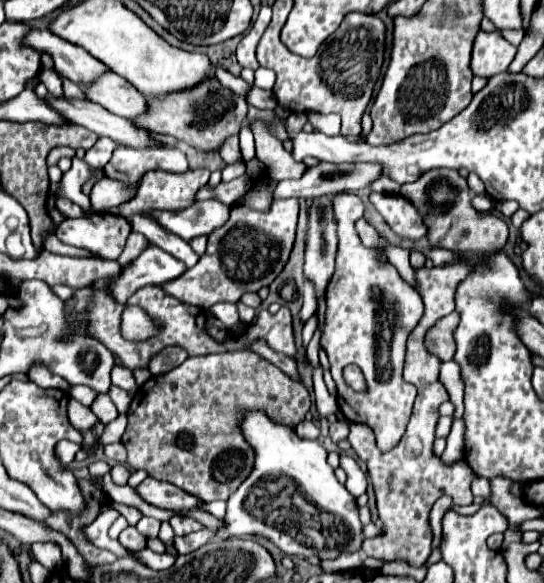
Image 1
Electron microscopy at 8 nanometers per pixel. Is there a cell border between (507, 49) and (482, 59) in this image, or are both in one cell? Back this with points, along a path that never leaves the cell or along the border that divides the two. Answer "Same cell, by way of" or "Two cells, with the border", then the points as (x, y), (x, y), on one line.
Same cell, by way of (493, 47)

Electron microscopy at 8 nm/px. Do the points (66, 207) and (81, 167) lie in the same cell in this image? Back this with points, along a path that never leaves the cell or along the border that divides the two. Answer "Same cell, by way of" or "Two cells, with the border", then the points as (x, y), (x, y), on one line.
Two cells, with the border (57, 197), (67, 197), (69, 200), (71, 200), (71, 202), (78, 204), (84, 211)

